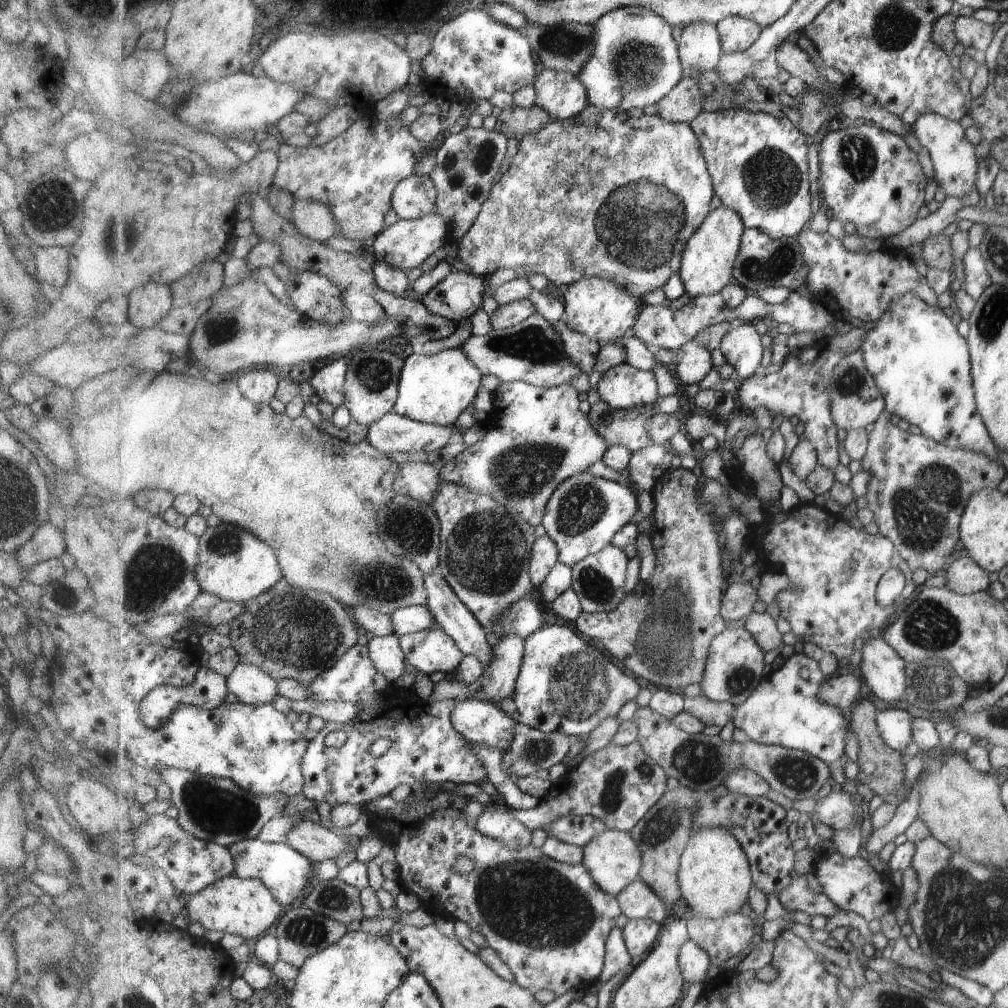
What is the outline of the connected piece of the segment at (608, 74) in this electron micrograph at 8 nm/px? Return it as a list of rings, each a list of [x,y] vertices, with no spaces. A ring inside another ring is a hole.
[[[623,7],[604,14],[593,26],[594,51],[577,75],[587,87],[591,105],[621,111],[643,110],[663,100],[684,79],[674,26],[660,13],[643,7]]]

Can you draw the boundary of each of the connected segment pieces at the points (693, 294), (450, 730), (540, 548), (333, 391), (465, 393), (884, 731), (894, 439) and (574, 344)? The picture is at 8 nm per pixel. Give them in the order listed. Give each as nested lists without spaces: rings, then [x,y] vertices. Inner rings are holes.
[[[722,205],[712,210],[696,234],[688,240],[678,273],[683,279],[686,294],[691,299],[720,293],[725,286],[734,282],[734,268],[746,229],[741,215]]]
[[[356,644],[347,654],[341,657],[331,668],[324,670],[310,684],[310,698],[315,701],[351,701],[360,706],[359,714],[353,720],[352,724],[344,724],[344,727],[337,728],[342,730],[347,736],[347,740],[338,748],[330,747],[325,744],[327,730],[319,732],[319,736],[309,744],[309,751],[304,756],[302,768],[306,778],[306,785],[303,796],[309,800],[317,802],[327,802],[333,807],[335,805],[349,804],[358,807],[369,805],[377,799],[389,796],[397,786],[407,784],[415,786],[417,782],[433,784],[443,784],[443,782],[454,782],[455,784],[473,783],[488,780],[488,768],[478,759],[478,756],[468,746],[466,738],[455,728],[451,713],[455,703],[465,699],[488,700],[483,692],[466,692],[465,697],[449,699],[444,701],[429,700],[433,698],[430,695],[426,699],[421,699],[415,691],[410,689],[400,690],[396,697],[385,697],[375,688],[375,672],[378,672],[373,662],[368,645]],[[381,737],[391,737],[394,745],[389,752],[375,758],[369,753],[369,746]]]
[[[546,534],[537,538],[531,547],[530,575],[533,584],[540,587],[553,567],[559,563],[559,547]]]
[[[349,357],[337,359],[321,370],[315,371],[310,378],[309,383],[315,394],[335,408],[345,402],[344,386],[350,364]]]
[[[459,347],[434,355],[413,353],[405,359],[398,380],[399,398],[394,411],[422,423],[453,425],[481,393],[483,373]]]
[[[897,707],[878,710],[876,721],[885,742],[903,754],[905,748],[914,740],[914,718],[905,709]]]
[[[884,412],[874,423],[866,455],[861,461],[861,471],[870,474],[865,494],[867,507],[875,515],[879,534],[896,544],[896,549],[913,570],[923,568],[929,574],[935,574],[945,564],[945,558],[955,552],[960,540],[960,522],[969,499],[984,488],[999,488],[1007,475],[1006,467],[981,453],[949,448],[923,433],[910,434],[891,424],[889,416]]]
[[[563,320],[554,324],[559,334],[562,336],[565,350],[574,361],[579,363],[581,370],[587,375],[596,370],[597,357],[600,353],[601,344],[591,340],[588,336],[576,333]]]

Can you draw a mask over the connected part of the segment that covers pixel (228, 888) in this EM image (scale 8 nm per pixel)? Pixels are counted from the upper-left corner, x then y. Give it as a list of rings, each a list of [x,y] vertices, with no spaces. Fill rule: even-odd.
[[[233,874],[230,877],[218,880],[196,895],[190,896],[186,904],[190,922],[199,922],[205,929],[218,930],[232,935],[239,935],[250,941],[258,940],[265,932],[271,931],[278,918],[283,914],[283,906],[271,889],[259,879],[244,879]]]

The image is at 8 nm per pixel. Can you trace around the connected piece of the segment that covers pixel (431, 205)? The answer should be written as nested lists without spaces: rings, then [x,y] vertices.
[[[411,175],[392,194],[392,209],[399,219],[422,219],[436,212],[438,190],[430,175]]]

